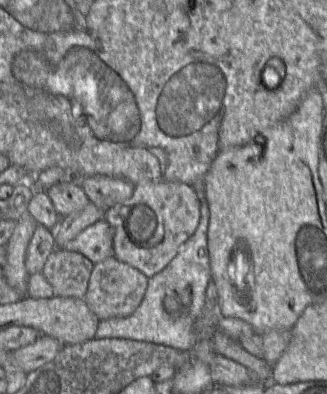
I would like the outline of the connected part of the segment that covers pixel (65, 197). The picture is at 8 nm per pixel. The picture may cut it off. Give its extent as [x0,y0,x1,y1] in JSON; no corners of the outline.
[46,183,90,217]

